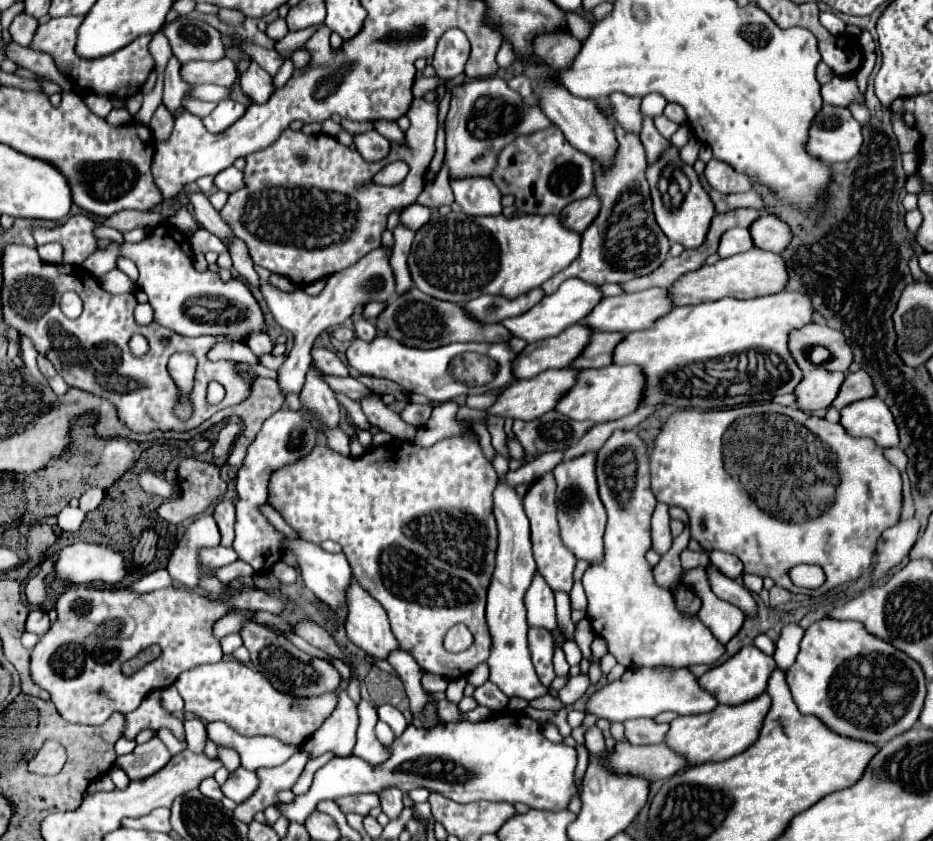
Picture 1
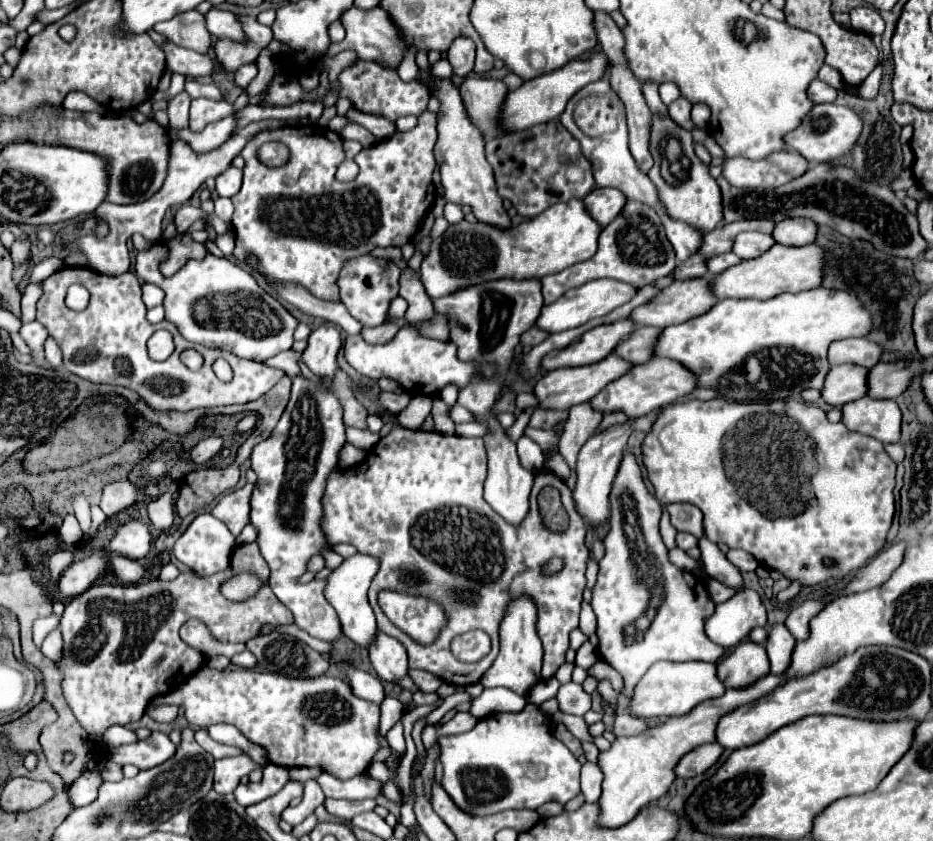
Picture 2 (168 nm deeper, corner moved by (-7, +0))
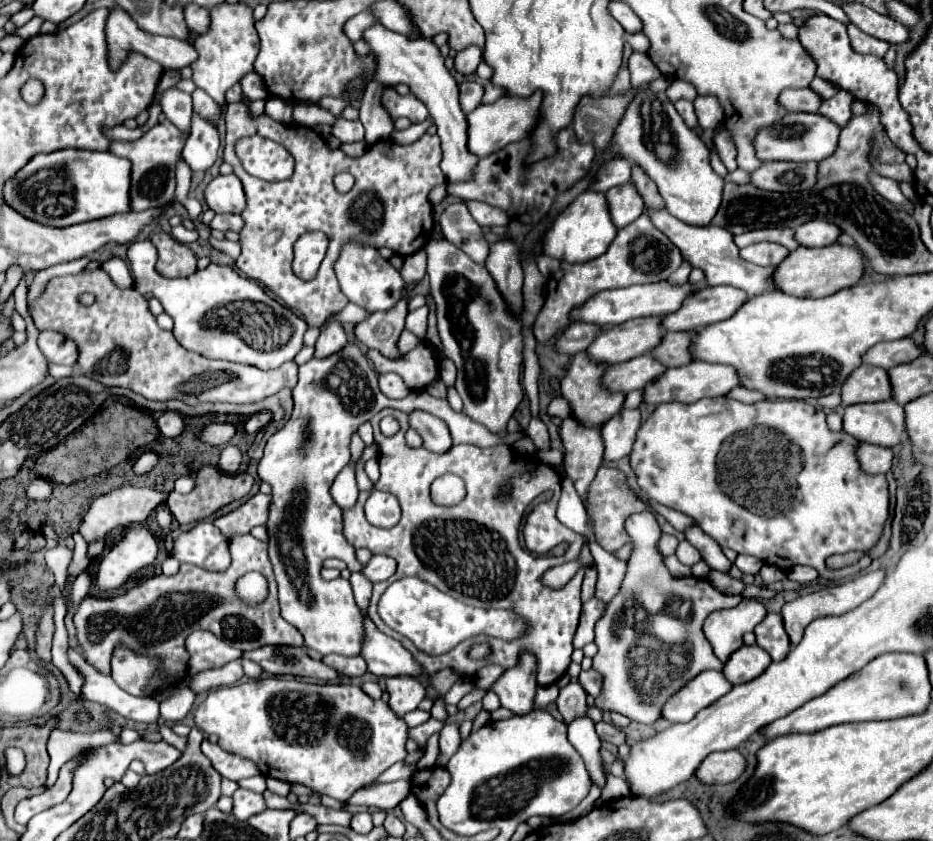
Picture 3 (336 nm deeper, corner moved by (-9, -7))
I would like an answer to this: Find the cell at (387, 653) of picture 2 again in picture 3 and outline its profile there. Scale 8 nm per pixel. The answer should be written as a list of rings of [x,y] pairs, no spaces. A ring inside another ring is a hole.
[[[389,677],[387,691],[389,691],[389,707],[399,719],[403,719],[405,713],[415,711],[425,697],[425,687],[421,685],[419,679],[413,677]]]

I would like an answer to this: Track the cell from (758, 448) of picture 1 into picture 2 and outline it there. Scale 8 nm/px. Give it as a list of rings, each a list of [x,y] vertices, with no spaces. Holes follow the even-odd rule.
[[[721,398],[715,400],[689,400],[683,404],[673,404],[663,410],[661,416],[657,416],[657,422],[653,424],[653,430],[647,434],[643,442],[643,462],[647,466],[647,476],[655,488],[657,500],[667,506],[673,502],[689,502],[695,504],[703,516],[705,516],[705,536],[719,544],[727,544],[729,548],[741,548],[749,552],[757,562],[761,562],[769,570],[781,572],[791,582],[799,582],[801,586],[815,586],[829,578],[845,578],[851,572],[859,570],[867,564],[877,552],[883,550],[887,544],[887,532],[891,528],[893,516],[895,516],[895,462],[885,452],[883,444],[875,438],[849,432],[843,422],[831,424],[825,416],[825,412],[809,402],[801,400],[785,400],[785,402],[771,402],[771,404],[755,404],[755,402],[727,402]],[[823,560],[833,560],[835,566],[825,566]]]

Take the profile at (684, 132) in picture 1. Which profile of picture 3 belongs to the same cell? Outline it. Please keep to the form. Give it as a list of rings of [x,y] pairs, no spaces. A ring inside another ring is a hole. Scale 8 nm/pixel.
[[[699,95],[695,101],[695,115],[699,121],[699,127],[703,129],[715,129],[723,121],[723,107],[719,105],[717,97],[711,95]]]

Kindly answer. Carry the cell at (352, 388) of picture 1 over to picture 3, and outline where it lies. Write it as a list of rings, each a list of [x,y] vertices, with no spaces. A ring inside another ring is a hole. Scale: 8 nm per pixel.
[[[413,411],[409,415],[411,427],[419,431],[423,437],[423,447],[431,449],[433,453],[447,453],[451,449],[451,435],[447,429],[445,421],[439,421],[439,417],[423,413],[423,411]]]

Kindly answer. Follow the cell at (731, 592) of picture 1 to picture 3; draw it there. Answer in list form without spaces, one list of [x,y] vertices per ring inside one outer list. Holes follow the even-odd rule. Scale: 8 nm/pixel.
[[[691,525],[685,529],[685,539],[697,547],[703,555],[703,561],[715,569],[715,571],[721,571],[721,573],[729,573],[729,567],[731,567],[731,561],[723,555],[721,547],[717,545],[715,539],[711,539],[707,533],[703,533],[703,529],[699,529],[699,525]]]

